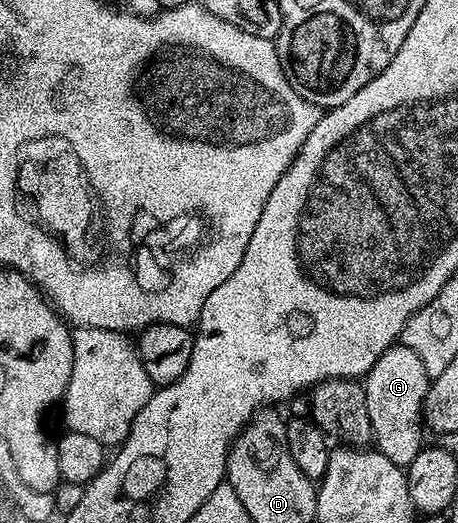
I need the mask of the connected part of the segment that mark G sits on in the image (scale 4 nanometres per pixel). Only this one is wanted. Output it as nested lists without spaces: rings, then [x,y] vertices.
[[[400,343],[388,348],[363,379],[374,446],[387,459],[404,469],[414,461],[424,444],[423,410],[430,380],[419,355]]]

